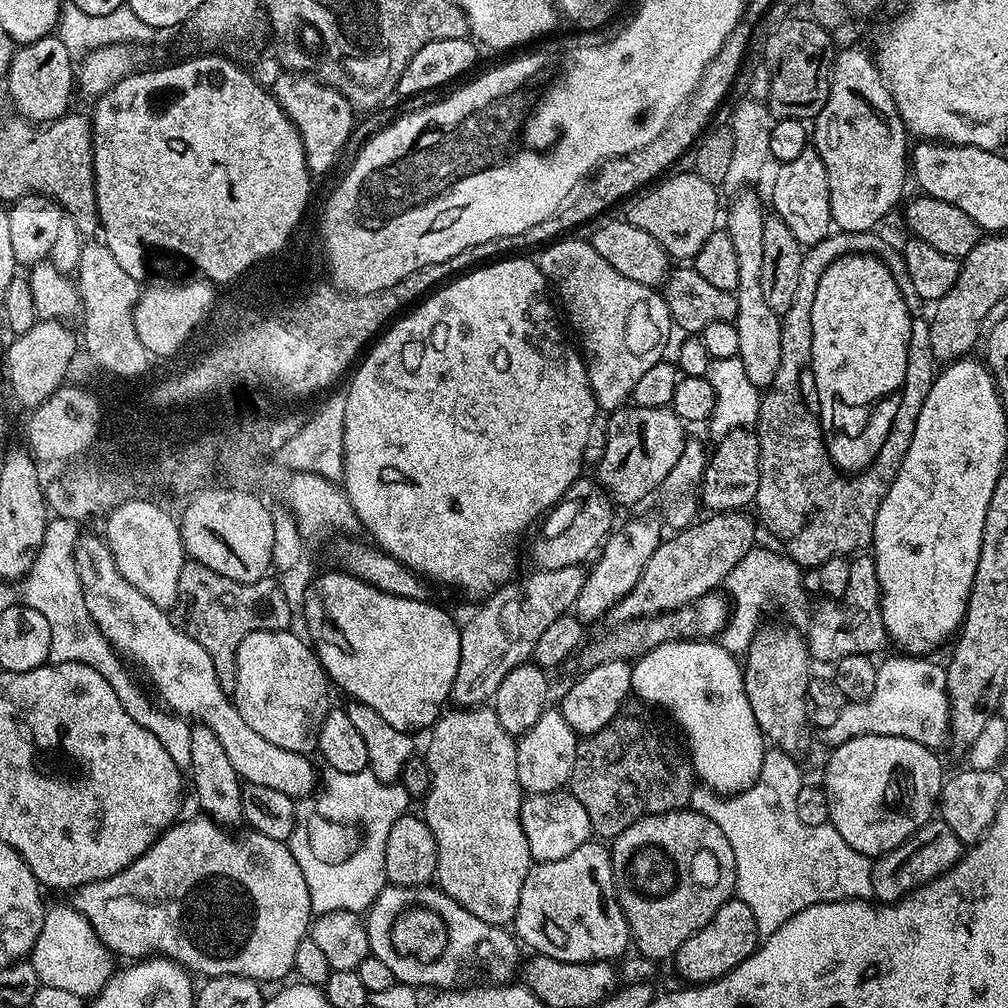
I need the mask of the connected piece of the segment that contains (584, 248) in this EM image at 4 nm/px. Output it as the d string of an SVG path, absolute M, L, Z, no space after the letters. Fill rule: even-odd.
M562 238L547 245L541 251L541 256L538 256L538 263L582 334L582 352L586 357L588 381L596 399L596 407L601 413L611 414L633 395L642 374L665 359L664 351L668 348L672 332L674 333L671 305L653 285L619 274L618 270L614 270L598 254L591 241L568 239L572 238Z

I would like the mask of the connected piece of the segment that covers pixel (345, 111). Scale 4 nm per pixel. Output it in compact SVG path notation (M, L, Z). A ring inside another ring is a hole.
M284 74L273 84L270 91L280 103L280 109L296 125L304 143L304 153L308 158L308 171L313 174L328 172L336 164L336 159L344 152L348 139L352 136L352 104L342 93L328 85L317 82L308 74Z

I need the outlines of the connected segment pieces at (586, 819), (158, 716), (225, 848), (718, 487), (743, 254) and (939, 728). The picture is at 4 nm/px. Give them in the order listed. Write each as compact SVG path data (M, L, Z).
M568 790L529 795L520 805L520 821L522 834L526 836L526 846L533 861L542 864L566 858L566 854L578 850L578 846L589 843L594 836L590 814L586 814L582 802L578 802L578 798L574 798Z
M49 519L48 528L44 532L44 541L36 549L32 557L32 566L27 569L23 577L25 580L20 584L19 599L34 610L38 610L38 614L42 614L46 622L50 622L49 661L54 664L78 662L98 670L98 674L102 674L102 678L110 682L114 694L118 694L118 702L122 702L126 714L130 714L130 718L134 718L134 722L138 722L142 730L154 734L154 738L162 742L166 754L174 758L174 762L181 770L188 770L190 769L190 740L193 725L187 719L163 707L155 708L144 697L135 682L124 673L120 660L115 654L117 651L104 639L100 629L90 618L90 610L86 610L86 598L82 590L78 567L76 528L78 524L75 520Z
M199 814L200 816L196 816L193 820L188 820L183 824L183 822L177 822L172 825L171 828L166 832L160 833L155 844L152 845L148 851L144 852L140 855L139 858L134 861L134 863L129 864L128 867L124 868L118 874L112 876L110 879L99 880L95 884L87 884L84 888L75 889L74 895L76 896L73 900L70 900L71 907L75 908L77 911L81 913L92 924L94 931L96 931L97 935L100 936L100 939L104 942L110 941L111 947L115 949L117 952L120 951L124 956L132 956L128 958L144 958L149 954L159 954L161 957L174 960L177 964L183 966L189 973L197 974L196 972L201 972L202 975L208 976L204 978L215 978L218 976L246 976L250 980L254 980L257 982L265 982L264 980L280 980L284 975L287 974L288 971L291 970L292 967L296 964L296 955L300 952L300 943L305 943L306 937L310 932L310 925L314 919L314 913L312 910L312 903L310 902L310 890L306 886L306 878L302 878L302 870L298 866L298 862L293 858L292 852L289 851L287 843L281 842L279 840L275 840L274 838L266 838L266 834L258 834L257 832L248 830L245 831L245 836L227 836L226 833L223 832L222 829L219 828L217 821L215 819L209 818L207 815Z
M736 428L717 441L717 448L705 463L704 474L698 493L701 505L714 514L739 511L754 501L760 482L760 439L748 428Z
M740 190L735 193L728 208L728 237L734 242L734 254L738 254L738 286L734 293L738 301L735 318L738 330L739 350L737 355L745 367L746 376L759 389L765 389L775 382L778 366L781 364L780 322L781 317L770 306L762 294L762 226L766 209L752 192Z
M895 654L889 660L880 660L874 678L874 692L870 694L868 700L858 700L845 703L836 718L834 733L837 741L848 740L851 736L869 736L878 734L879 736L901 736L910 738L922 746L933 750L940 750L944 740L949 739L950 729L948 727L948 687L946 678L948 673L943 663L935 664L932 658L922 656L909 656L907 654Z

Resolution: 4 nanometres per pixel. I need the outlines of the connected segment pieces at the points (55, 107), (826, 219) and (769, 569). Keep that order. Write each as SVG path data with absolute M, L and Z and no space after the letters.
M49 34L38 38L34 42L15 49L12 64L6 75L6 89L11 103L25 121L36 126L51 124L61 116L69 115L68 103L74 92L74 56L68 52L66 46L56 34Z
M807 150L793 161L781 163L772 184L772 204L775 215L790 226L794 238L801 246L811 246L822 242L833 231L832 211L830 210L830 186L826 166L814 151Z
M760 547L751 548L742 558L742 562L738 562L734 570L730 570L726 581L731 608L724 631L718 637L718 643L733 654L747 653L750 642L761 627L760 619L763 618L764 611L771 606L772 600L784 608L796 608L804 600L804 580L800 577L802 568L779 551L771 552L768 548Z

